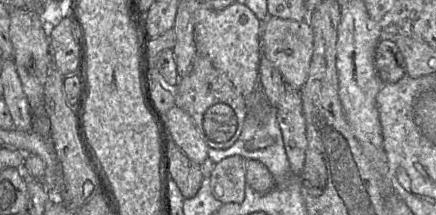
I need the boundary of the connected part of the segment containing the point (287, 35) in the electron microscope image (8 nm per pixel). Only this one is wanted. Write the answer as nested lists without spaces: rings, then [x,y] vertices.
[[[268,17],[263,26],[263,55],[279,70],[287,86],[300,90],[305,84],[313,54],[314,33],[308,22]]]

